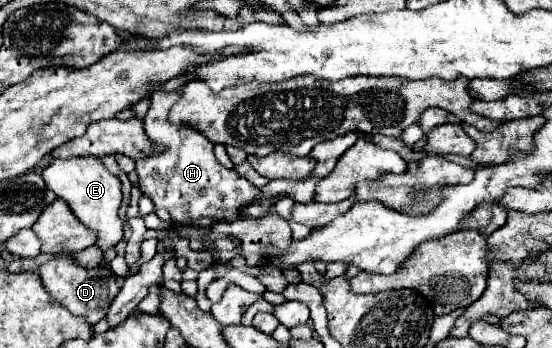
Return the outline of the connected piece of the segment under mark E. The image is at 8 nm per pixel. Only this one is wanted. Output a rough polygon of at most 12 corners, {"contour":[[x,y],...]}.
{"contour":[[97,156],[53,160],[49,190],[97,232],[123,238],[121,182]]}

